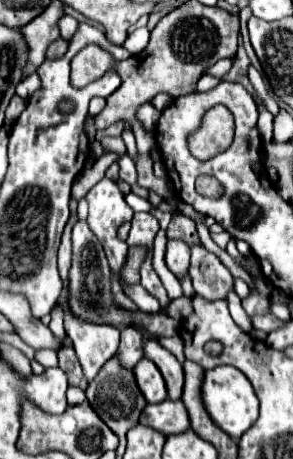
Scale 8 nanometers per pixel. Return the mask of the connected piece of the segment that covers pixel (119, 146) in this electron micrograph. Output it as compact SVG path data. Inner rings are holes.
M106 136L106 138L100 140L100 144L108 152L118 152L120 156L126 154L126 146L124 146L124 140L122 138L110 138L110 136Z

